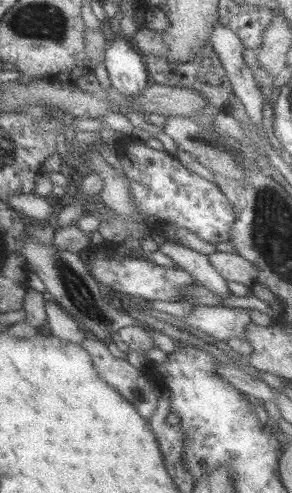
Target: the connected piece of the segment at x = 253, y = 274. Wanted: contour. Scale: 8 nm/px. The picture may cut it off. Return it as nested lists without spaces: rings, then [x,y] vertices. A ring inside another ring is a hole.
[[[214,252],[209,256],[212,265],[228,280],[251,287],[256,281],[259,269],[249,259],[237,252]]]

